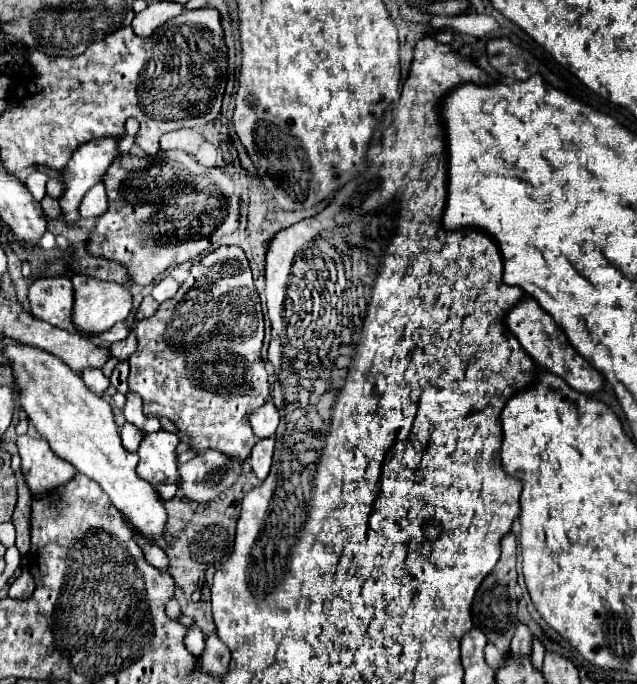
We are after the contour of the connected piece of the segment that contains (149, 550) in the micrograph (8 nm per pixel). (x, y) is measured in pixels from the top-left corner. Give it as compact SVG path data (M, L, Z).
M135 532L135 540L139 540L145 556L147 556L147 562L163 572L169 572L169 560L167 560L167 554L157 546L157 544L147 544L147 540L143 540L143 536L139 536Z

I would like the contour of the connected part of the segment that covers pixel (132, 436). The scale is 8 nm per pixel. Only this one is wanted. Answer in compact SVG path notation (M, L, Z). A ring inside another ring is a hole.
M131 422L123 424L123 428L121 428L121 440L123 440L123 446L129 452L137 452L139 444L143 442L143 438L145 438L145 430L141 430L139 426L135 426Z

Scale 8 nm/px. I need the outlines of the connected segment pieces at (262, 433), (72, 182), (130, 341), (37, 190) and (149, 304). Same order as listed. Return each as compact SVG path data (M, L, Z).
M267 402L249 416L249 422L257 438L271 438L279 426L279 412L273 402Z
M99 138L81 146L63 172L63 182L67 186L61 202L63 216L67 224L75 224L79 218L79 204L85 192L103 180L107 168L115 158L119 158L119 138Z
M129 328L127 340L111 344L111 354L113 354L117 360L127 360L135 350L137 350L137 340L135 340L135 330L133 330L133 328Z
M41 170L29 174L29 177L26 179L26 187L33 194L33 198L37 202L45 196L45 184L47 184L47 180L49 180L49 174L41 172Z
M145 296L141 306L139 306L139 312L137 312L137 320L143 320L143 318L151 318L159 308L159 302L155 302L151 296Z

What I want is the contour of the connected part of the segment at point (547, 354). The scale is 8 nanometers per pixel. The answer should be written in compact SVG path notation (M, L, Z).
M527 298L519 302L509 314L507 314L507 326L515 334L515 338L521 342L521 346L527 350L527 354L547 372L561 376L571 384L571 388L583 392L583 394L595 394L603 388L605 378L601 372L597 372L565 338L565 332L555 324L555 320L533 300Z

